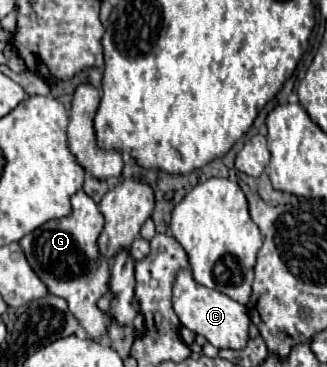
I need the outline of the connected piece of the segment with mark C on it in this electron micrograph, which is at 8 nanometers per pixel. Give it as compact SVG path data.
M181 270L177 274L177 280L173 284L173 310L185 328L205 336L207 342L213 344L215 348L241 350L243 346L247 346L249 324L251 324L247 308L219 290L211 290L197 284L191 276L191 270Z

